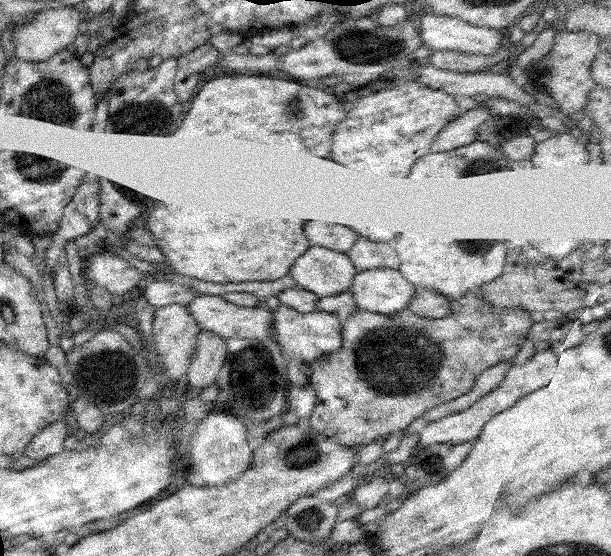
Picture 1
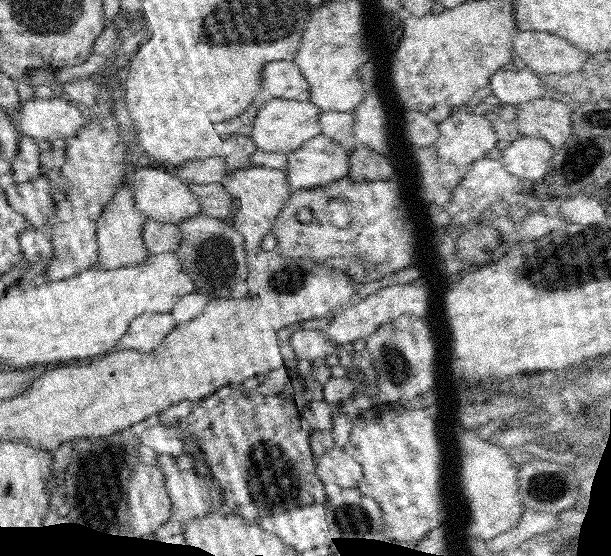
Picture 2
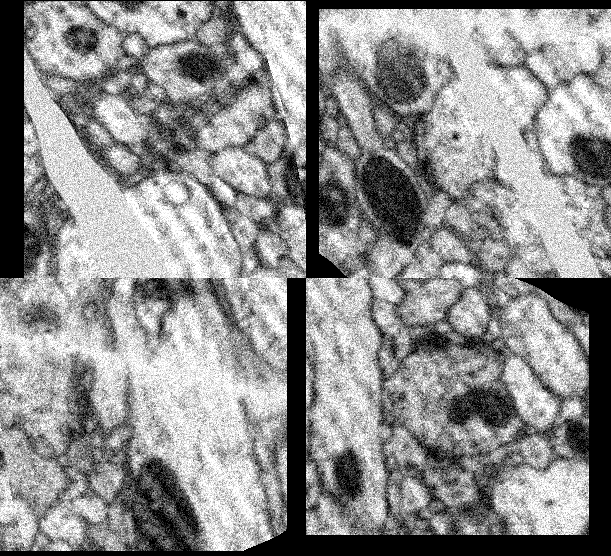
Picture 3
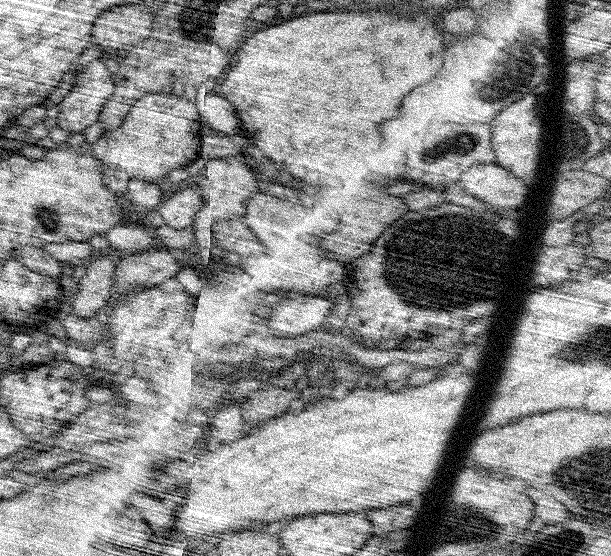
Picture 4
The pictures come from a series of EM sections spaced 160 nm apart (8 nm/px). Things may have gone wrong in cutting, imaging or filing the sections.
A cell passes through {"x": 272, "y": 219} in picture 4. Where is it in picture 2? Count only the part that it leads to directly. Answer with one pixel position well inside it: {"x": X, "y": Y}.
{"x": 163, "y": 199}

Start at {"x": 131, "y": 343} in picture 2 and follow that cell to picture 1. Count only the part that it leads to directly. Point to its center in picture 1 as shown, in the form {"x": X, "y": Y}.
{"x": 219, "y": 450}

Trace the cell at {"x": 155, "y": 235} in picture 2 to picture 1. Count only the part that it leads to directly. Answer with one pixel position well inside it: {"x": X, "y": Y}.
{"x": 205, "y": 368}

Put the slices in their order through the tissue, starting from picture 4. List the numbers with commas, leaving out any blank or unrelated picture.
4, 1, 3, 2

